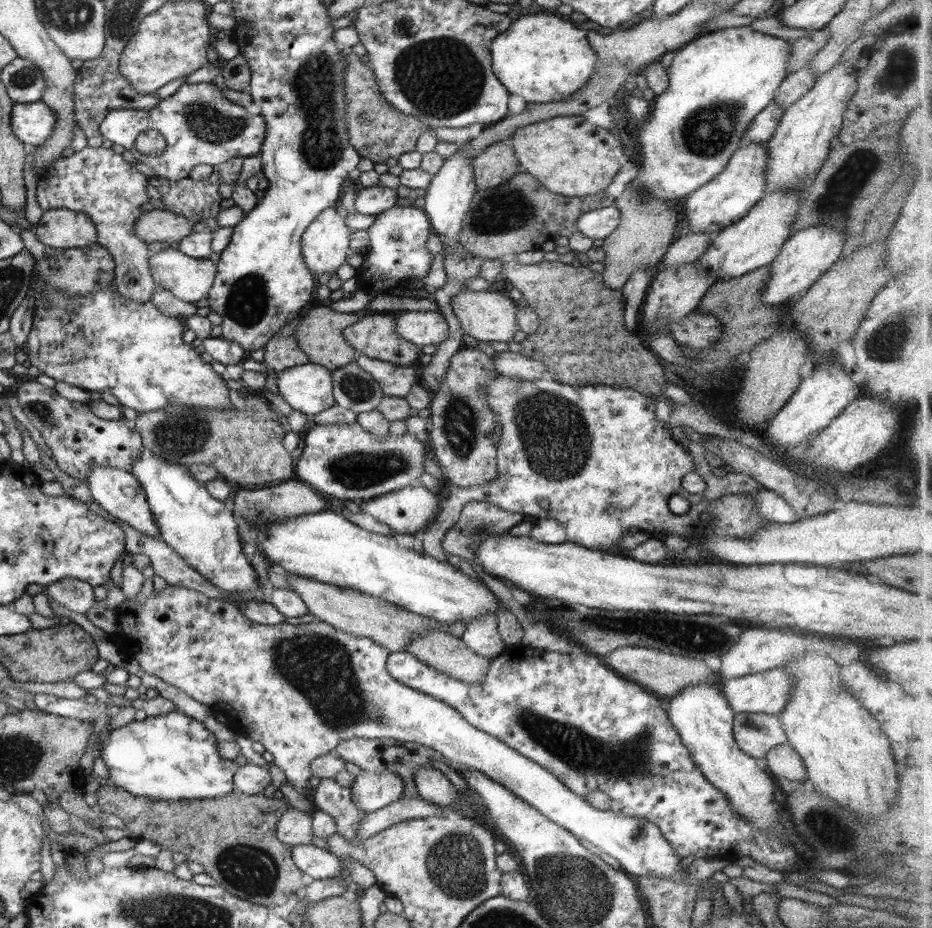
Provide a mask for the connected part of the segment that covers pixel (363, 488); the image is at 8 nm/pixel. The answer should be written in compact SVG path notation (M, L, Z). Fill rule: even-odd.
M356 421L349 424L312 423L305 432L303 447L294 477L326 497L346 498L360 505L372 497L419 483L429 448L408 431L402 436L388 433L383 439L375 439Z

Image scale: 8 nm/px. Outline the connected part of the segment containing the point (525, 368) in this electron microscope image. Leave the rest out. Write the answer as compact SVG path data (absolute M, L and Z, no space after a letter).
M513 351L499 352L493 358L496 372L499 376L534 381L544 379L544 373L548 373L550 366L539 360L532 360L520 353Z

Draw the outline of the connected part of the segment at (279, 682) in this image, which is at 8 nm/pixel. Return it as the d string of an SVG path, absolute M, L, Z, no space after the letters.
M168 585L165 590L158 592L158 594L152 592L150 597L148 597L144 603L138 603L138 599L136 598L126 598L126 600L116 608L116 612L118 613L118 618L116 618L116 631L112 634L107 634L107 639L118 648L118 652L120 652L122 656L128 657L129 660L136 659L137 662L140 663L140 666L148 672L149 675L157 676L164 680L165 683L180 688L181 691L189 694L193 699L196 699L197 702L208 707L218 706L222 711L227 711L229 714L234 715L240 722L240 728L242 728L244 732L247 732L248 736L250 736L253 741L260 742L265 750L270 752L270 754L273 754L274 764L278 766L280 770L285 772L287 780L292 782L292 788L295 789L296 792L300 792L300 794L304 792L303 795L308 798L312 795L313 790L308 784L308 780L313 776L311 773L311 762L323 754L333 754L339 742L354 737L360 737L364 739L396 739L404 742L418 743L439 752L445 759L449 760L450 766L457 771L472 769L473 771L483 772L488 778L505 786L509 791L512 791L516 796L519 796L524 800L524 802L531 804L536 810L552 820L552 822L559 824L562 828L565 828L579 839L584 838L584 840L590 841L603 853L618 860L625 873L628 872L628 874L645 877L672 877L675 882L689 881L689 878L687 878L689 862L678 857L676 851L672 849L672 845L664 838L664 836L662 836L661 830L654 823L641 818L612 812L611 810L594 808L585 797L578 796L575 792L572 792L549 770L536 764L536 762L530 760L528 757L522 756L519 752L516 752L516 750L510 748L507 744L500 742L497 738L486 734L478 728L474 728L471 724L468 724L460 713L456 712L456 710L452 709L448 704L443 704L433 696L418 692L416 689L398 682L388 674L386 668L386 661L388 656L390 656L388 650L367 637L351 636L350 633L342 632L342 630L334 628L331 624L326 624L326 622L323 621L297 625L286 622L282 624L258 624L252 622L250 618L246 618L246 616L244 616L233 603L206 597L204 594L201 594L201 592L186 589L178 585Z

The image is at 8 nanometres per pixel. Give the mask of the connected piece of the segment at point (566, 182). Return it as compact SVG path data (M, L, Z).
M583 115L556 116L537 121L518 129L516 133L512 134L508 142L516 156L516 160L525 172L536 176L536 180L542 182L550 192L562 194L562 196L588 196L588 194L597 194L606 190L610 186L612 178L629 161L628 156L624 154L622 144L606 129L587 122Z

